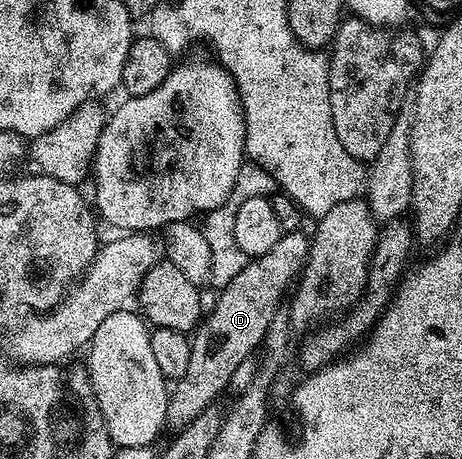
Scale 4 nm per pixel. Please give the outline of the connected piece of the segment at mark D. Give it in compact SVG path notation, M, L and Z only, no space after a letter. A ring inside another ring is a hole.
M301 231L280 234L272 250L248 260L231 282L218 290L219 298L215 306L212 309L210 306L190 338L183 374L174 382L167 399L167 425L173 427L172 430L183 429L193 423L201 411L216 404L220 400L218 397L226 391L227 384L234 382L237 367L241 367L241 363L245 363L245 359L260 348L270 321L275 313L280 312L279 300L283 292L285 297L289 286L294 284L303 270L309 242L308 236Z

